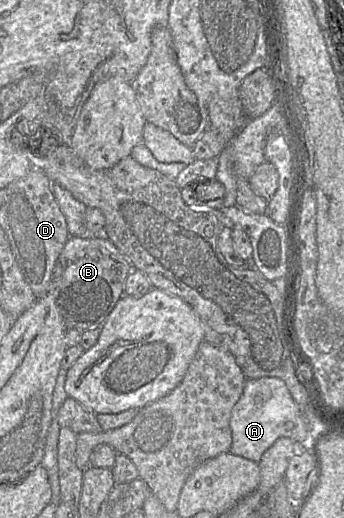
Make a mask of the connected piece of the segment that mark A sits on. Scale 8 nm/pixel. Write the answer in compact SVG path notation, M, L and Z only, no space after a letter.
M278 377L246 379L243 393L231 412L230 428L230 452L255 462L259 462L263 453L280 437L301 443L309 435L306 414L294 401L286 383Z

